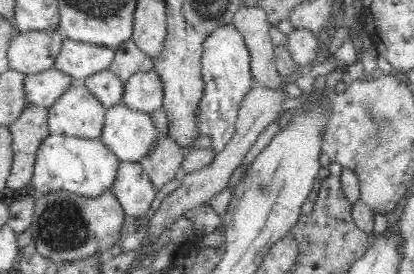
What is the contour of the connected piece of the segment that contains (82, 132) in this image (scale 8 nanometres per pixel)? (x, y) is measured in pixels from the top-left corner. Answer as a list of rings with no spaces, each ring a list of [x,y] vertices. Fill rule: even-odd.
[[[79,80],[70,84],[48,110],[49,133],[98,139],[107,109],[87,88],[84,80]]]

